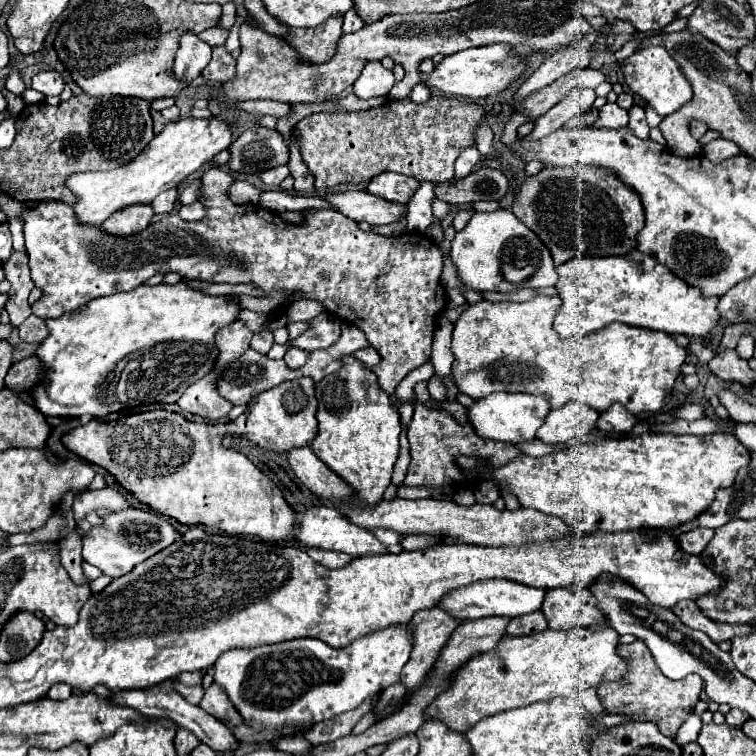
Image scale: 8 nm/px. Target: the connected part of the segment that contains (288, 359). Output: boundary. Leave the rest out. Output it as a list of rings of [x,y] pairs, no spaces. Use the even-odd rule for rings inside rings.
[[[288,345],[288,351],[284,355],[284,363],[288,365],[288,369],[300,369],[306,361],[308,361],[308,351],[304,349],[298,349],[294,345]]]

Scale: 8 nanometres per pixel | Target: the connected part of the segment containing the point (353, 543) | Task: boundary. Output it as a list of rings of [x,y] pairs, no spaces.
[[[318,505],[314,511],[306,511],[304,515],[298,517],[298,541],[306,547],[320,547],[320,549],[330,549],[330,551],[340,551],[340,553],[348,553],[354,557],[362,557],[368,553],[386,553],[388,547],[370,531],[364,527],[358,527],[354,523],[350,523],[344,515],[340,515],[336,509]]]

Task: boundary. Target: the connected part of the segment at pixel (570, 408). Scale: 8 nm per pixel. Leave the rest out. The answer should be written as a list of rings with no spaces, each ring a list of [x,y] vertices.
[[[566,403],[564,407],[550,409],[536,437],[548,445],[566,443],[574,437],[586,435],[596,427],[598,411],[582,403]]]

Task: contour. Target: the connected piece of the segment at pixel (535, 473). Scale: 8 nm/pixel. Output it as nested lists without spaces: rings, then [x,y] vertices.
[[[644,433],[638,437],[624,437],[624,439],[604,439],[600,443],[582,443],[578,447],[566,449],[566,451],[558,451],[558,453],[550,453],[544,457],[530,457],[530,455],[522,455],[518,459],[512,459],[510,463],[506,463],[504,467],[500,467],[498,471],[482,471],[484,477],[492,477],[498,481],[500,489],[508,489],[512,495],[518,497],[522,507],[532,507],[538,509],[546,515],[556,515],[560,519],[564,519],[566,525],[574,527],[576,531],[582,533],[594,533],[594,531],[634,531],[634,529],[676,529],[688,521],[694,521],[696,517],[700,517],[716,499],[716,491],[718,489],[728,489],[734,485],[736,475],[742,467],[746,467],[746,463],[750,463],[750,451],[730,433],[712,433],[712,435],[658,435],[658,433]]]

